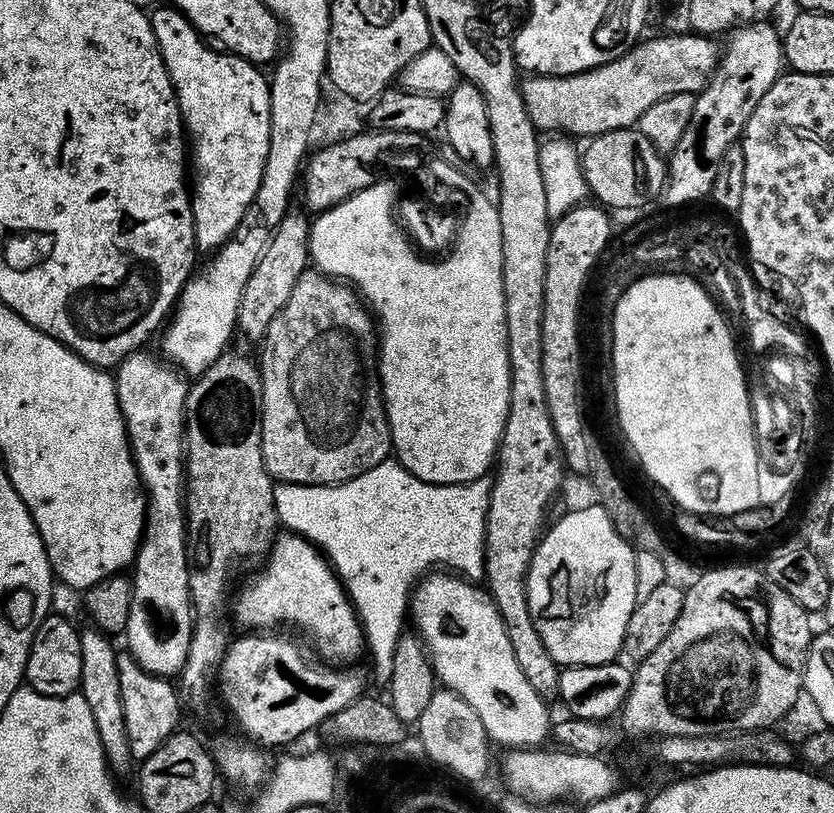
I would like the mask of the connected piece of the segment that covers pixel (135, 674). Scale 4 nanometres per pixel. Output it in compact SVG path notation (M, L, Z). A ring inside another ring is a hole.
M130 654L117 655L118 674L122 686L122 706L126 710L126 734L130 738L133 757L143 762L162 742L177 731L180 720L181 693L171 679L152 676L138 666Z

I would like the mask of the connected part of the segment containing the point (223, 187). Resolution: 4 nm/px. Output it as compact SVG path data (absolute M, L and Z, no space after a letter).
M169 6L169 8L151 9L150 19L152 21L152 29L154 30L154 38L158 42L158 50L162 54L162 62L166 66L166 70L170 74L170 82L176 91L176 101L180 107L180 116L184 120L184 127L187 135L196 143L196 188L194 184L194 191L191 193L190 199L192 201L192 217L194 218L194 230L196 231L196 246L201 253L211 253L213 250L220 247L231 237L232 233L236 231L236 227L244 221L245 216L248 215L253 200L256 196L256 191L259 184L262 182L263 167L266 166L267 151L270 147L270 96L271 90L269 88L269 77L263 76L261 69L253 64L250 60L244 60L241 56L234 56L225 54L223 51L211 52L202 39L201 33L197 32L192 27L190 21L181 14L179 8Z

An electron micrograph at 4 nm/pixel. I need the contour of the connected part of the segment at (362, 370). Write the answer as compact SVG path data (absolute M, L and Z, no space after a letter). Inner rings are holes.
M306 270L298 278L290 298L277 316L273 316L270 326L262 337L264 349L258 355L260 381L262 382L262 454L268 475L273 481L286 484L341 484L353 480L358 474L378 466L393 455L392 435L388 419L384 413L384 398L380 395L378 375L378 328L374 316L366 307L365 301L347 283L326 276L319 270Z

